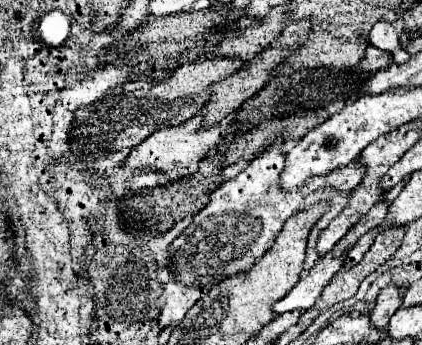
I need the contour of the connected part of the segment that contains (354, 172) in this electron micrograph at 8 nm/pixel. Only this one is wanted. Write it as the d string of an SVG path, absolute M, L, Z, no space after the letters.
M352 161L350 165L330 173L328 185L334 187L336 191L350 191L350 189L354 189L362 181L362 177L364 177L362 163L360 161Z

